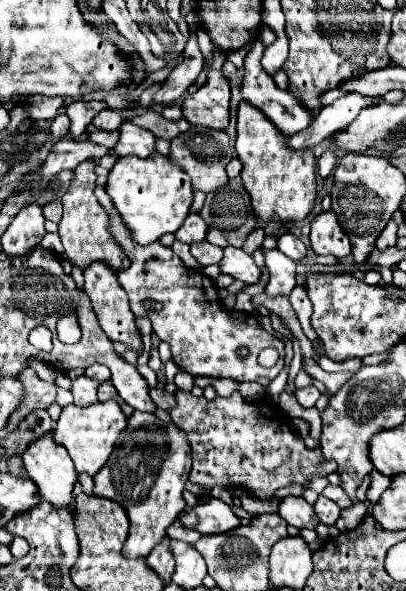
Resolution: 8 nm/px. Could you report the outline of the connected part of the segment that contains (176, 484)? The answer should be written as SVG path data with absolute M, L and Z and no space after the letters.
M134 414L130 416L128 428L126 428L126 432L122 432L122 436L118 436L118 442L114 446L114 452L112 452L106 468L102 468L102 472L98 472L98 476L94 476L94 482L96 482L94 496L106 496L106 498L122 504L128 512L130 534L124 544L124 550L122 550L124 556L130 556L130 558L148 556L150 548L154 548L154 544L158 544L158 540L162 540L162 536L166 534L166 528L186 508L182 492L184 492L184 484L188 480L190 468L192 468L192 448L188 444L188 434L184 430L180 430L178 426L162 426L162 428L154 430L152 434L134 434Z

